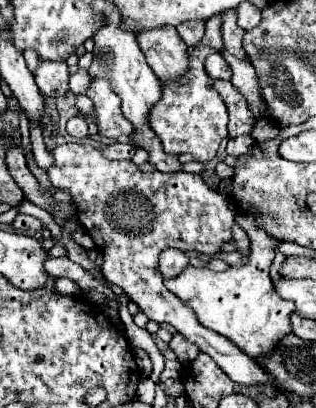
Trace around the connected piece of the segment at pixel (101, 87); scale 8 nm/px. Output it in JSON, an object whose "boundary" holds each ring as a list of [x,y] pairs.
{"boundary":[[[97,78],[91,82],[87,96],[93,100],[97,110],[97,124],[99,124],[99,136],[105,140],[115,140],[119,136],[129,136],[133,132],[133,126],[125,120],[121,114],[121,102],[109,88],[109,82],[103,78]]]}

